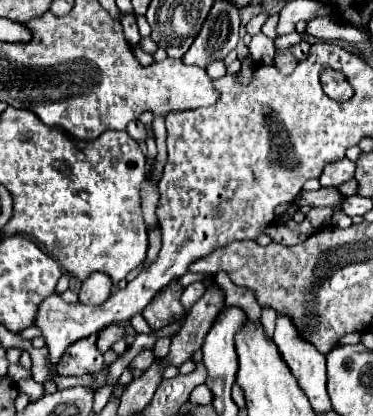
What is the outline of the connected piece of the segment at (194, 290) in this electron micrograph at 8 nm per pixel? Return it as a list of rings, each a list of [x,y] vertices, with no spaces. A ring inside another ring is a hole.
[[[195,282],[187,286],[180,298],[180,301],[186,310],[189,310],[193,304],[205,293],[205,287],[201,282]]]

